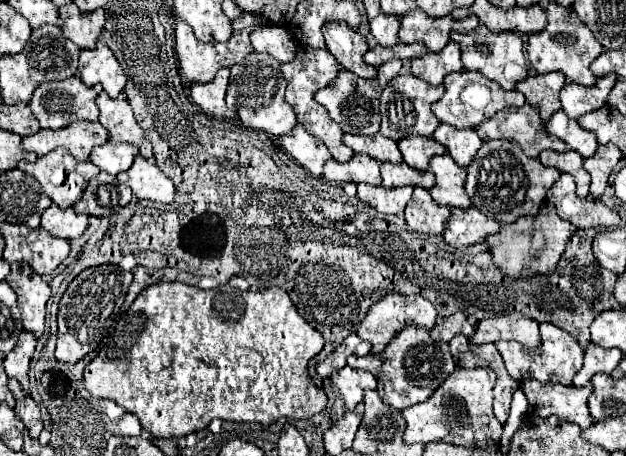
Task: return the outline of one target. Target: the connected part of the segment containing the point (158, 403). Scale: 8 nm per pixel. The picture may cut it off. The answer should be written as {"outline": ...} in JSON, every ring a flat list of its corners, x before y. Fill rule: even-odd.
{"outline":[[160,282,154,286,148,286,138,294,138,298,132,302,124,318,118,320,116,330,112,334,112,340,98,352,98,356,86,366,84,370,84,384,88,392,94,398,108,398,116,404,124,406,126,412,132,412,140,418,140,424,144,430,148,430,154,438,180,438,188,436,192,432,198,432,206,428,214,418,220,420,234,420,234,422,258,422,258,424,274,424,278,418,312,418,314,414,322,412,326,408,326,394,322,388,318,388,310,376,308,376,308,362,324,348,324,338,318,334,316,328,312,328,296,310,290,296,282,288,270,288,262,292,240,292,232,286,216,286,214,290,200,290,196,286,180,284,180,282]]}

